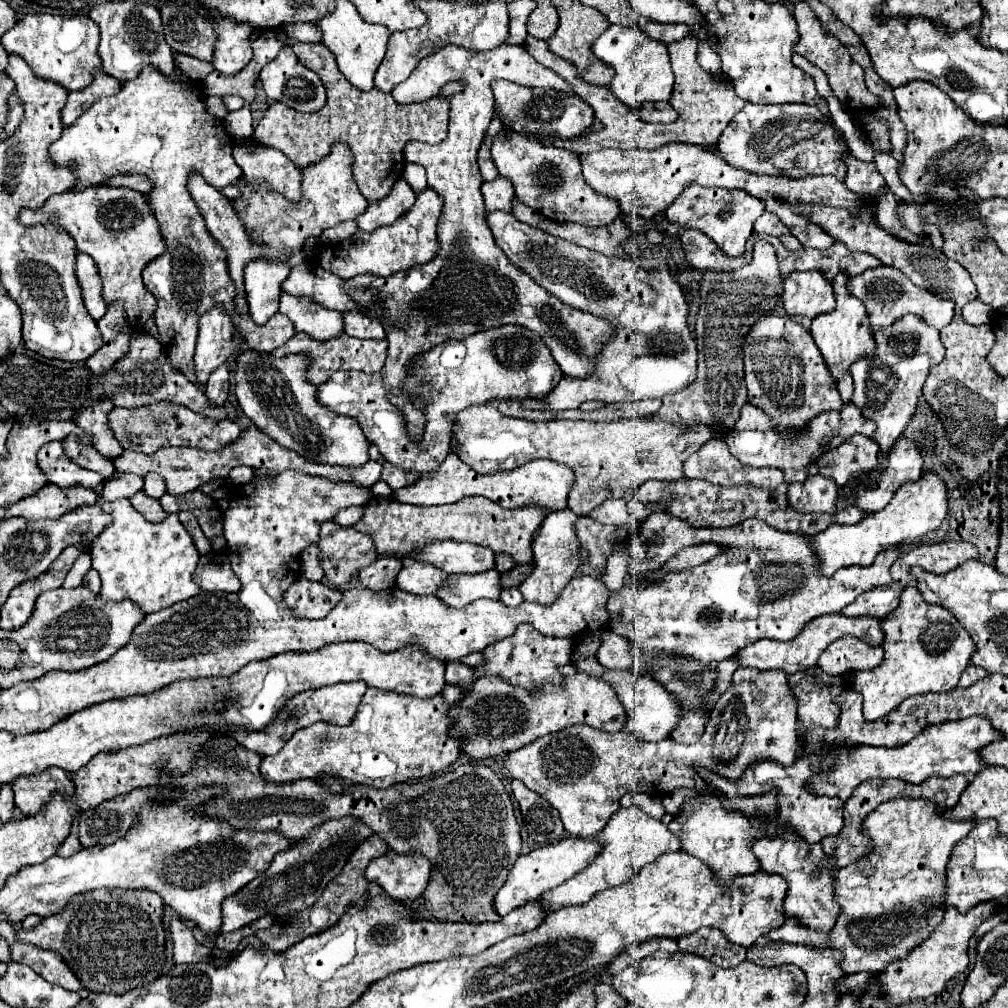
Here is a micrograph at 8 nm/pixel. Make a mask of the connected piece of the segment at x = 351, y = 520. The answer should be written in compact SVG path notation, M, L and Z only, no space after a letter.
M356 506L344 508L344 510L338 512L336 522L338 522L340 526L354 526L354 524L362 518L362 512L364 512L364 508L356 508Z

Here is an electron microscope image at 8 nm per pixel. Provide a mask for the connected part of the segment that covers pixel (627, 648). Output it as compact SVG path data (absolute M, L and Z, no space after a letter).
M606 630L602 634L602 646L596 658L604 668L632 668L632 642L612 630Z

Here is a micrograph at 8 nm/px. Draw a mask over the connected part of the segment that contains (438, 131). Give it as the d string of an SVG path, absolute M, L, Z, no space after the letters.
M294 44L294 54L300 58L300 62L314 70L324 88L326 88L326 104L322 110L304 114L296 112L284 104L274 102L260 124L254 130L254 140L258 140L264 146L272 146L280 152L284 152L298 168L310 166L314 160L324 158L330 152L330 146L336 140L348 142L350 150L354 154L354 178L362 192L362 196L368 202L378 202L392 190L394 182L402 176L404 166L404 144L410 140L430 142L438 144L444 140L442 130L446 130L446 110L448 100L442 96L430 98L428 102L416 102L410 106L398 104L392 94L372 90L362 92L356 86L352 86L338 70L336 58L328 48L322 44Z

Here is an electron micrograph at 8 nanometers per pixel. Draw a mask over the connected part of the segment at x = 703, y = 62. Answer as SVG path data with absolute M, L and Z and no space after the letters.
M698 42L698 62L706 72L720 72L720 56L710 48L708 42Z

